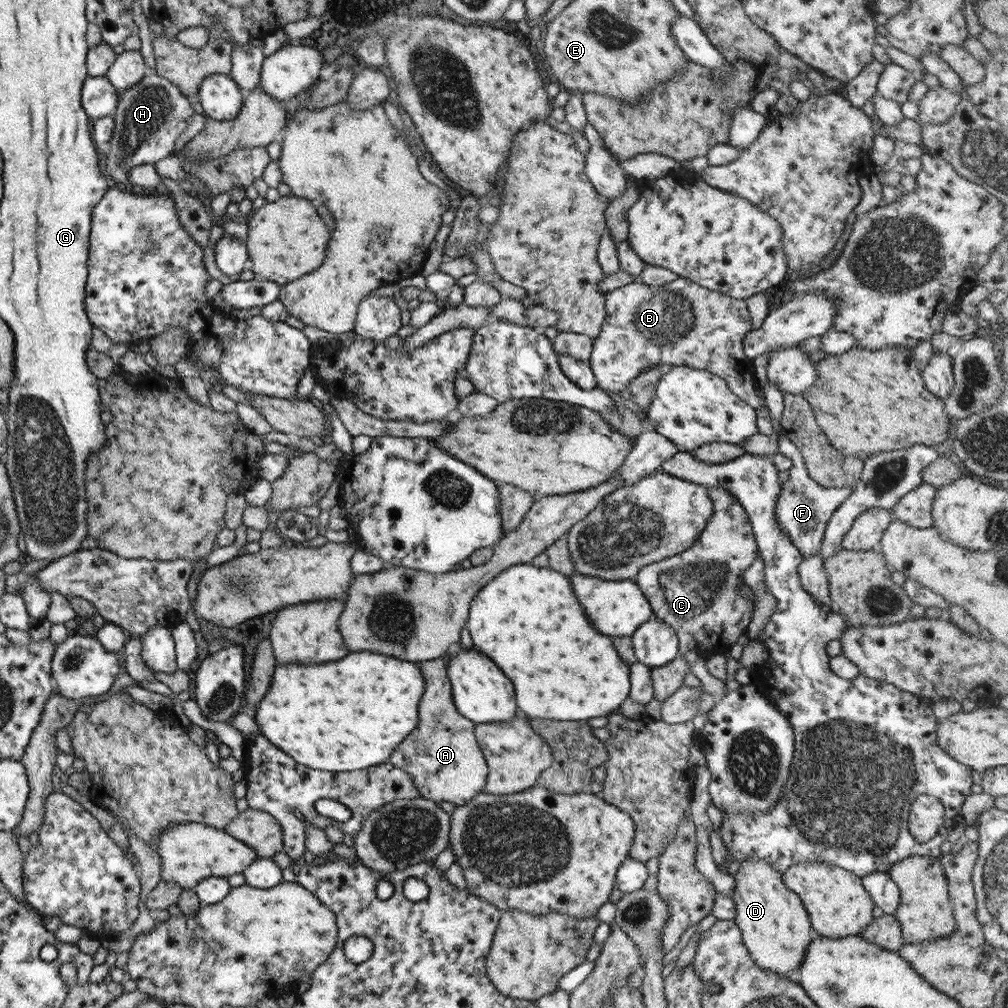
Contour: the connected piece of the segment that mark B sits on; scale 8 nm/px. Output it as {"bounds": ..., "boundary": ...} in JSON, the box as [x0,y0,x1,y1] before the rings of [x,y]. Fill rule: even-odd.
{"bounds":[588,277,765,409],"boundary":[[[677,277],[660,287],[644,285],[636,279],[626,285],[604,293],[605,318],[599,335],[592,342],[588,364],[595,378],[595,387],[614,393],[628,388],[629,382],[644,371],[656,367],[688,367],[703,370],[721,378],[729,390],[753,409],[765,409],[757,395],[754,365],[743,353],[742,341],[751,331],[751,321],[746,301],[738,301],[717,291],[699,286],[693,281]]]}

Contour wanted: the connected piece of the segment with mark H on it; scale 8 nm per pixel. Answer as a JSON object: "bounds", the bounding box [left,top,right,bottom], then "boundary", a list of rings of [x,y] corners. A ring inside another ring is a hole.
{"bounds":[100,72,195,191],"boundary":[[[153,72],[146,73],[139,82],[119,93],[112,117],[112,136],[100,152],[105,155],[105,172],[117,186],[125,191],[135,191],[126,170],[143,163],[157,162],[172,154],[174,141],[195,113],[188,99],[181,94],[179,88],[165,82],[164,78]]]}

